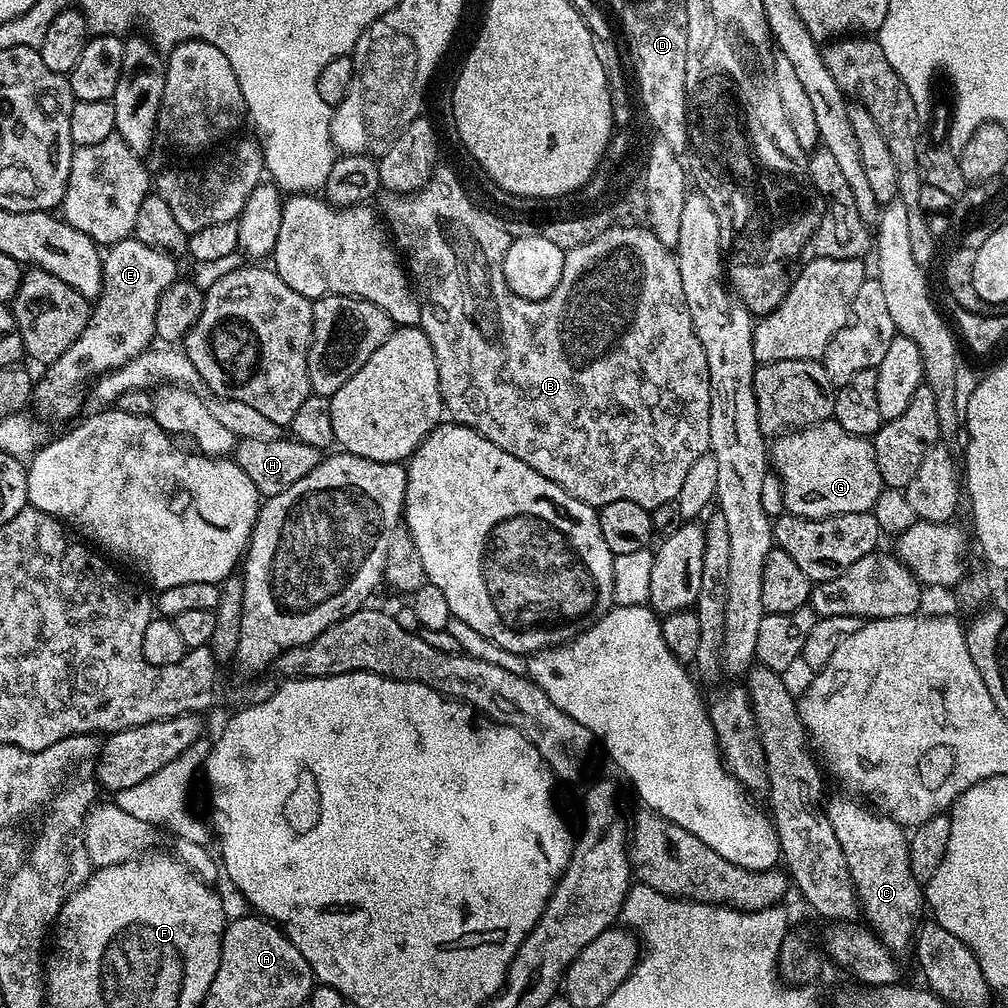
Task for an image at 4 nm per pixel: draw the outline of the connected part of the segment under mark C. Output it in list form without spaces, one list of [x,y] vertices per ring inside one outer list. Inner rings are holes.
[[[836,796],[830,802],[828,800],[826,811],[830,826],[845,855],[855,897],[859,901],[859,911],[868,919],[867,927],[893,954],[901,954],[913,947],[922,923],[920,911],[926,908],[926,897],[921,881],[916,880],[910,870],[905,829],[875,807],[856,800],[848,796]]]

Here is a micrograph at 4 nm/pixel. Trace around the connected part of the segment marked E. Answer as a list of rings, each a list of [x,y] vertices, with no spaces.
[[[135,238],[119,240],[103,253],[104,285],[99,296],[90,308],[86,330],[54,363],[43,369],[44,377],[37,379],[34,384],[34,400],[40,403],[40,408],[48,416],[56,420],[68,420],[80,408],[80,403],[86,400],[86,385],[95,381],[113,368],[121,368],[138,354],[148,351],[150,345],[157,339],[155,332],[155,315],[159,299],[172,283],[178,279],[176,264],[171,255],[163,248],[146,246],[146,242],[138,242]]]

